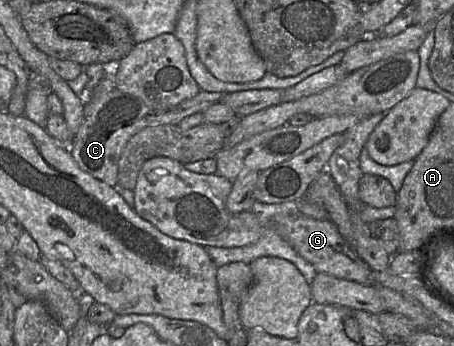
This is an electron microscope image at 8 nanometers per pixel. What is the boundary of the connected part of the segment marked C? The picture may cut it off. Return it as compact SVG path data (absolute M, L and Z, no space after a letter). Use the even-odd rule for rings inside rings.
M117 88L109 91L95 91L84 102L83 120L73 138L70 153L78 166L92 177L110 187L117 186L118 161L129 139L147 126L178 125L185 117L203 112L213 104L219 103L222 93L200 90L193 98L167 109L153 109L139 98L123 93Z

